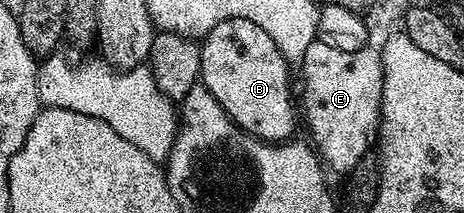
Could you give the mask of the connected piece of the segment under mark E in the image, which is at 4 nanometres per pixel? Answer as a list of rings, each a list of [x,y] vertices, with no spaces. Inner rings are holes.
[[[314,41],[303,48],[300,78],[304,81],[304,91],[298,94],[302,118],[308,121],[308,130],[312,133],[310,142],[321,163],[329,171],[337,170],[340,176],[344,176],[373,149],[377,141],[384,60],[381,51],[372,50],[371,45],[363,46],[358,52],[342,52],[330,44]]]

